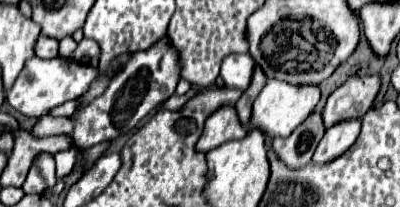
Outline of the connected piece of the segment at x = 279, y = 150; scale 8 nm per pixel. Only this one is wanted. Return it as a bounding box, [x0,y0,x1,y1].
[272,113,326,169]

